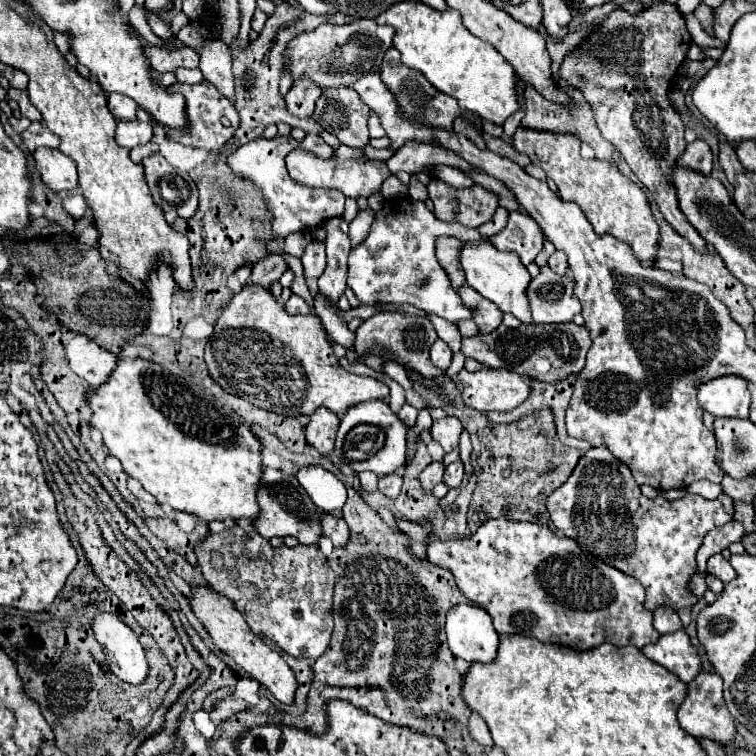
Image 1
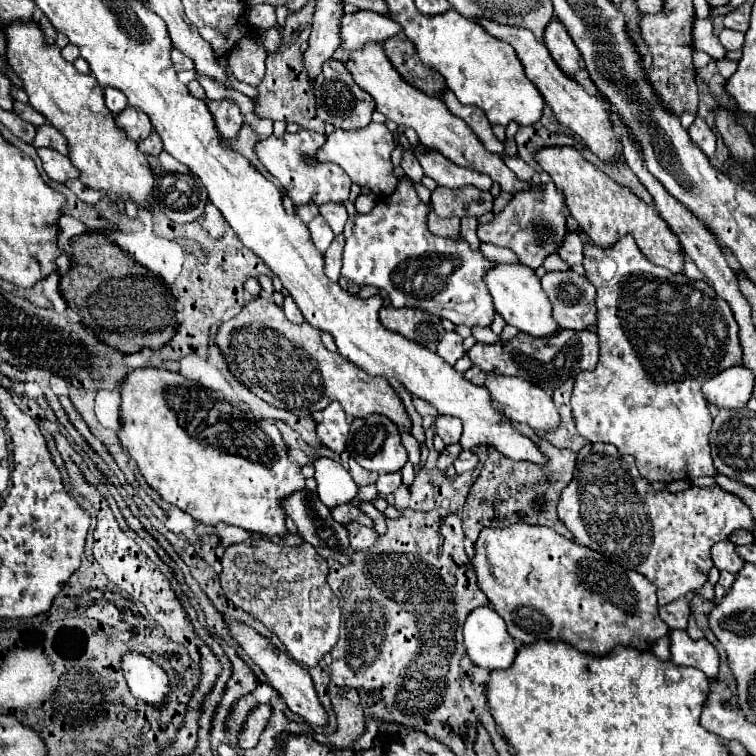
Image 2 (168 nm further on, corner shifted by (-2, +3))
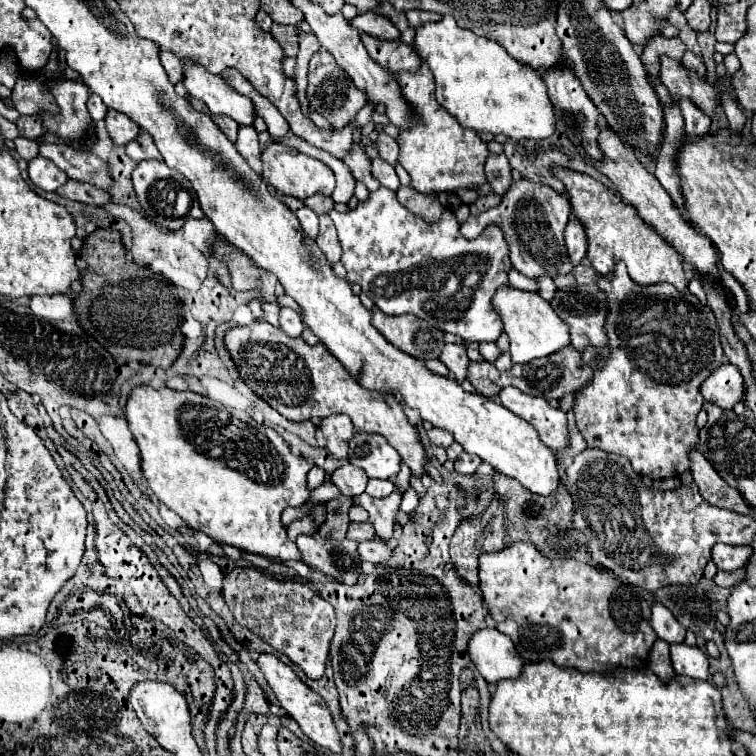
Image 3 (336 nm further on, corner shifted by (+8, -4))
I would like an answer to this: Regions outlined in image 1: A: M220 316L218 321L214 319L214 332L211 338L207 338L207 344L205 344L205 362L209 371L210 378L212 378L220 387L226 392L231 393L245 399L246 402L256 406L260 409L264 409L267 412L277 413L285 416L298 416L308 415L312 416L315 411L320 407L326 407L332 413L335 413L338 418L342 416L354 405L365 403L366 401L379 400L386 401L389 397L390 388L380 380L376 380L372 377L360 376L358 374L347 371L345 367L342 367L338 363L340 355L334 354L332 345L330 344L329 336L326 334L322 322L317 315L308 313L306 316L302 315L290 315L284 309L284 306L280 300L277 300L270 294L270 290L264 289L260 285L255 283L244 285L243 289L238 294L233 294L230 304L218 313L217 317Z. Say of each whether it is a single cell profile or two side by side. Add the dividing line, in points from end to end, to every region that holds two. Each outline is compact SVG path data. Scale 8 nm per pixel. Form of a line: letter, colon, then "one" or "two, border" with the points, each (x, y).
A: one

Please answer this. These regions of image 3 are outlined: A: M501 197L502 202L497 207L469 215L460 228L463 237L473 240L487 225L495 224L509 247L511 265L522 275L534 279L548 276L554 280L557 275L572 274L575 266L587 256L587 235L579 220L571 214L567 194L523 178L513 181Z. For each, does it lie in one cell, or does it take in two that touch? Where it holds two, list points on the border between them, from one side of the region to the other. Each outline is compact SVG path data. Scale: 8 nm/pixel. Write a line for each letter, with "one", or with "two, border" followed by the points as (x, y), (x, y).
A: two, border (572, 215), (566, 221), (563, 237), (568, 258), (575, 265)

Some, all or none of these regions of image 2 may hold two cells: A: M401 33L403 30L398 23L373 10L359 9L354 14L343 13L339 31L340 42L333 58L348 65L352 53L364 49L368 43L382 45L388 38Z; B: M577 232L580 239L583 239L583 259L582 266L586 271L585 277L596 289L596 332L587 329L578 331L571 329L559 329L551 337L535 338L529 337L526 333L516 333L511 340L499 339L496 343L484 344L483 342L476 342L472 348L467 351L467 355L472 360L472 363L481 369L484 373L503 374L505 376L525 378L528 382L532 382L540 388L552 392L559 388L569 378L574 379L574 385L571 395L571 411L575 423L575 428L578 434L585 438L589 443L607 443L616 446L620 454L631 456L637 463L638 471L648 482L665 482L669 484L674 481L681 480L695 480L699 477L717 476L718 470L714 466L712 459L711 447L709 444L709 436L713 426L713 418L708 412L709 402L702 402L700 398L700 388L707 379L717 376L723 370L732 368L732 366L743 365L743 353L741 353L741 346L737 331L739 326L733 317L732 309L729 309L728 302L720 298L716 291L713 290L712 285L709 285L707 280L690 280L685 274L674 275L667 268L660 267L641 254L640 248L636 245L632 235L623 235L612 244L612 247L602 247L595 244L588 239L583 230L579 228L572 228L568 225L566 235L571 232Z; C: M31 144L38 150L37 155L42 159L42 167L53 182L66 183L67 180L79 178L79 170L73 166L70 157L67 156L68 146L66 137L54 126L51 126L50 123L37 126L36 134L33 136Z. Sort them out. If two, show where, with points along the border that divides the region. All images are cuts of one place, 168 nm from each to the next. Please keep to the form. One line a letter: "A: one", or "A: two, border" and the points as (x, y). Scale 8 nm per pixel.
A: one
B: two, border (596, 332), (595, 334), (598, 338), (597, 362), (591, 369), (582, 370), (574, 379)
C: two, border (37, 149), (44, 146), (66, 155)

